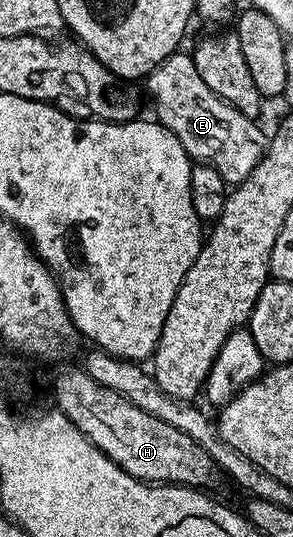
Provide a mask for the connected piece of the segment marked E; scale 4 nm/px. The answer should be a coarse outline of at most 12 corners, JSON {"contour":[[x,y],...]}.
{"contour":[[178,50],[148,75],[155,119],[229,186],[269,137]]}

